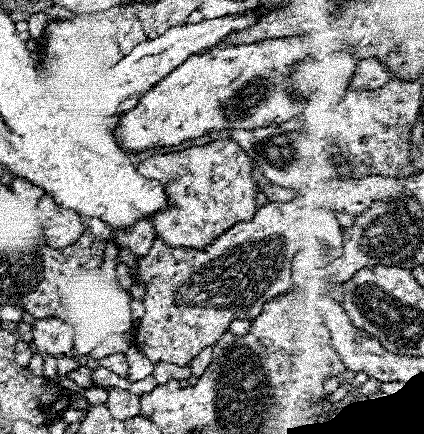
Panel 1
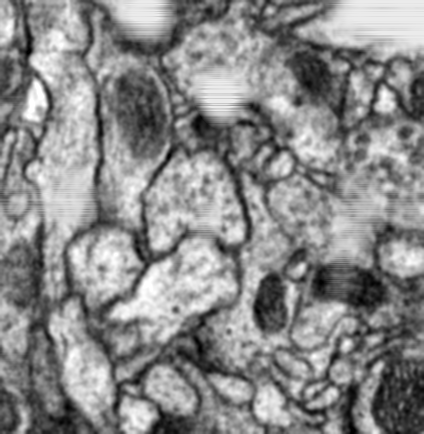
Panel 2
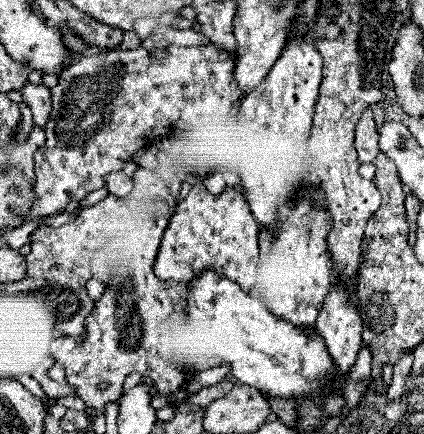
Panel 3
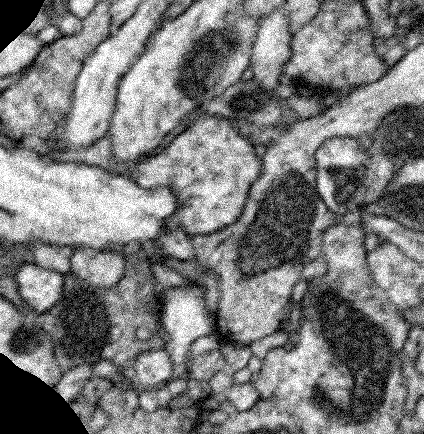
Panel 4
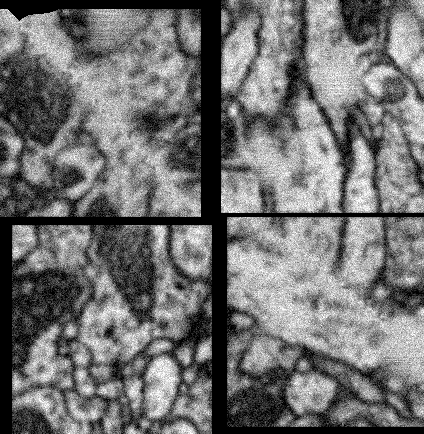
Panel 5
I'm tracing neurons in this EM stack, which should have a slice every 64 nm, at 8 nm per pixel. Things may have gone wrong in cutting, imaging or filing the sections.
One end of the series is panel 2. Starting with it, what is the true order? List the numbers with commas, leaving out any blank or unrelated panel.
2, 3, 5, 1, 4

